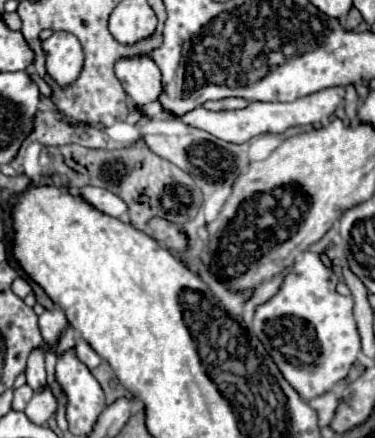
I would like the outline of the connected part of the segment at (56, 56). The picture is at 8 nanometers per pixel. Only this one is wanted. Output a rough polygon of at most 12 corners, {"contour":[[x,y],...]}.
{"contour":[[69,32],[42,41],[47,74],[61,88],[79,78],[85,54]]}

